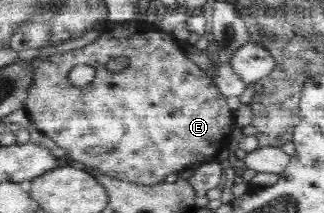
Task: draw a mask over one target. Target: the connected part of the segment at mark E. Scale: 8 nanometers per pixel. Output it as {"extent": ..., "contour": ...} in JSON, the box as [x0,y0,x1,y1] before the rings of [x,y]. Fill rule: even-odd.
{"extent":[24,28,235,186],"contour":[[[104,28],[104,32],[98,36],[92,43],[74,50],[64,52],[63,54],[55,54],[46,57],[36,69],[34,69],[34,77],[32,77],[32,85],[28,89],[28,97],[26,97],[26,103],[24,108],[28,112],[30,119],[34,122],[34,125],[39,131],[48,135],[58,147],[66,149],[67,159],[66,161],[78,164],[79,166],[89,166],[99,169],[104,175],[116,178],[124,181],[125,179],[140,185],[151,186],[156,183],[164,182],[164,179],[170,173],[177,173],[182,171],[187,166],[193,163],[202,163],[202,161],[213,161],[218,153],[226,148],[231,141],[232,126],[235,123],[234,112],[230,110],[226,97],[220,93],[220,90],[213,84],[211,76],[208,76],[203,72],[194,62],[187,57],[184,57],[180,51],[178,51],[178,45],[174,43],[175,38],[168,32],[162,30],[150,31],[150,33],[138,33],[138,35],[132,35],[132,37],[124,37],[122,35],[122,29],[120,33],[116,35],[116,31],[108,31]],[[128,57],[130,65],[118,73],[112,73],[106,69],[106,63],[112,58]],[[76,65],[91,65],[95,69],[95,77],[93,81],[84,87],[74,86],[68,79],[68,73]]]}

